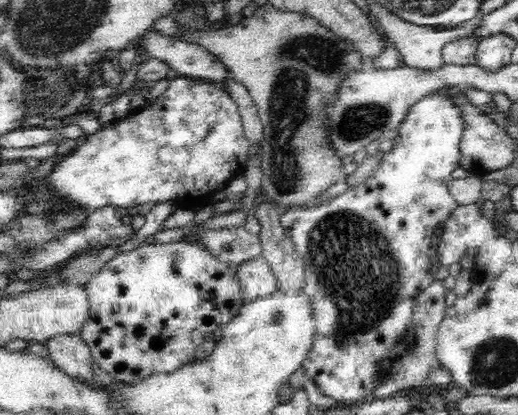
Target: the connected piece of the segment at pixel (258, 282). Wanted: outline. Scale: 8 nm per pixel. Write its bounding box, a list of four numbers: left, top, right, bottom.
[236,255,278,303]

